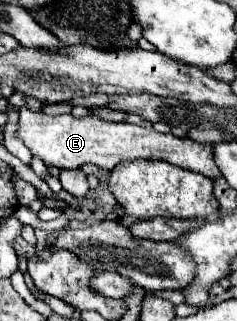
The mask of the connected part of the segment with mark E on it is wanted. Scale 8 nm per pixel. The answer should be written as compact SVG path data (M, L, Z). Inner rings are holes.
M28 108L20 110L18 122L18 138L26 144L32 156L40 158L46 166L56 166L60 170L66 168L80 168L84 164L96 164L102 170L112 170L122 160L168 160L180 168L200 172L208 178L218 178L220 170L212 160L212 146L198 144L190 138L176 138L174 134L160 134L154 128L142 128L128 122L116 124L96 116L74 118L72 114L50 116L44 112L32 112Z

